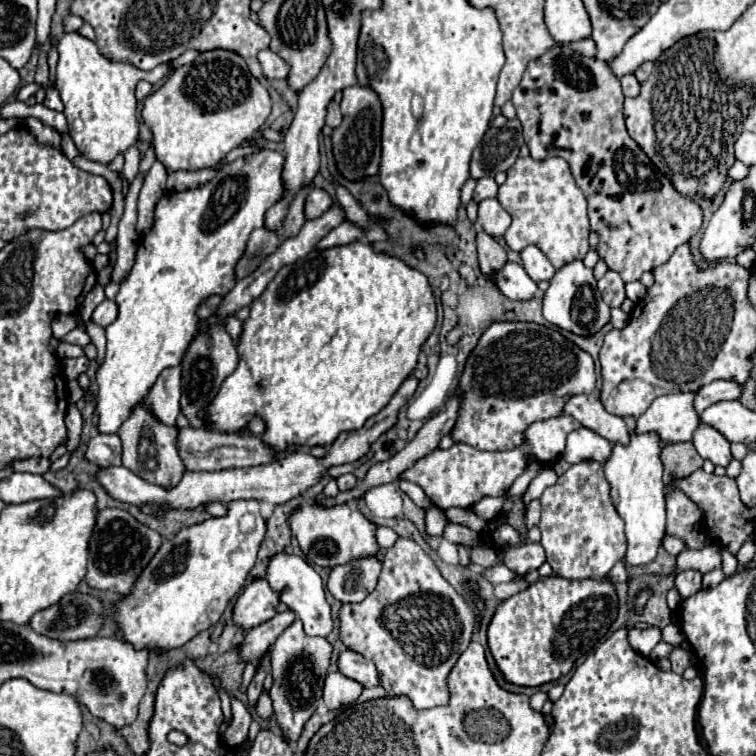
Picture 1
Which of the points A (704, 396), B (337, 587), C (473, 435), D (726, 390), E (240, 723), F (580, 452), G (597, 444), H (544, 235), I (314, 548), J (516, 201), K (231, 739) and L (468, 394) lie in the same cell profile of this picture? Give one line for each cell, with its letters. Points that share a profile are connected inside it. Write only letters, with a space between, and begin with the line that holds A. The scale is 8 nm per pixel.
A D
B
C L
E K
F G
H J
I

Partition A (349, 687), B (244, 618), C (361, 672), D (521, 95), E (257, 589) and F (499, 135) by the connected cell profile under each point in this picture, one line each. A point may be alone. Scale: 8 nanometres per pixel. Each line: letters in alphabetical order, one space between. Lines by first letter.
A
B E
C
D
F

